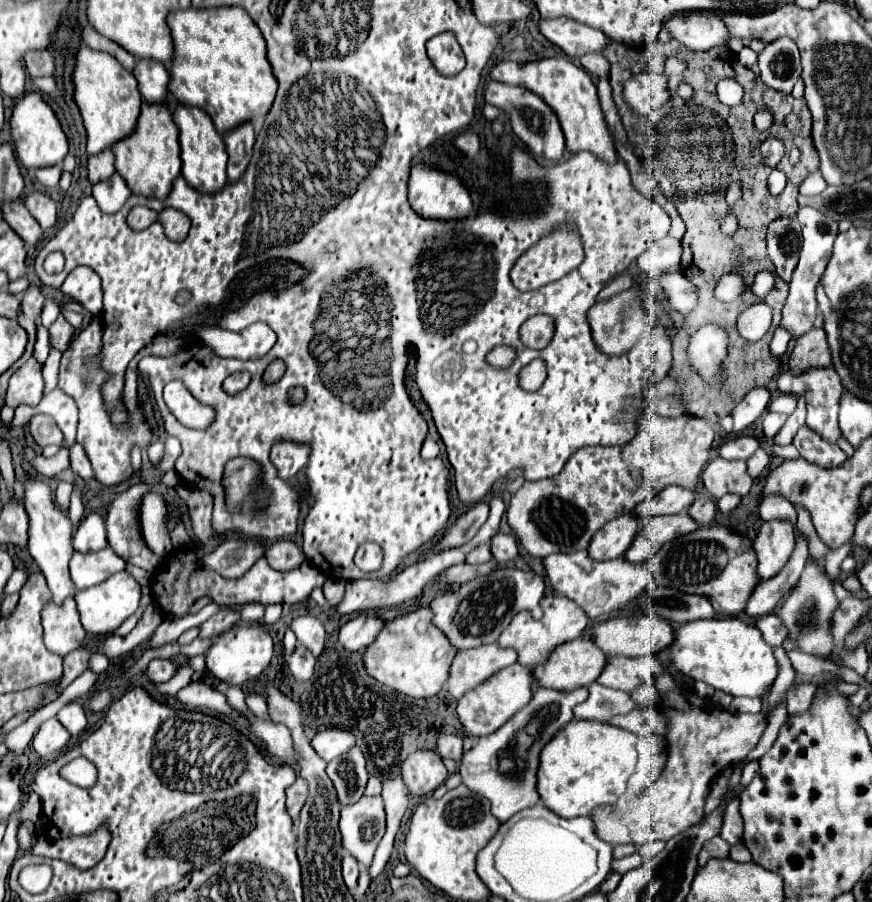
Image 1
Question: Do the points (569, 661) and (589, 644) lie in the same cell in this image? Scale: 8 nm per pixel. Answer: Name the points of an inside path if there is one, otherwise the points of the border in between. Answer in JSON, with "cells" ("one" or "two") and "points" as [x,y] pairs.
{"cells":"one","points":[[568,650]]}

